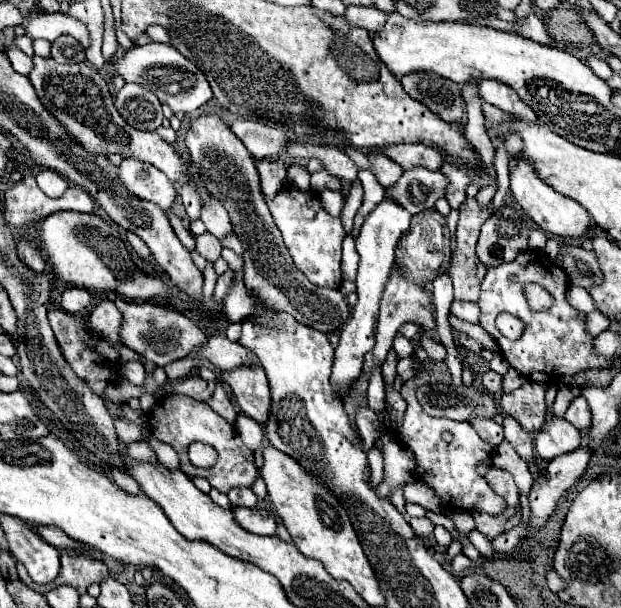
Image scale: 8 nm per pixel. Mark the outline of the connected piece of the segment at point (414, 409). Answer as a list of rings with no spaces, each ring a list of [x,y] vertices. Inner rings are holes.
[[[426,360],[424,366],[426,368],[416,378],[408,380],[402,388],[402,394],[406,396],[406,402],[408,402],[408,410],[404,414],[404,426],[398,430],[396,436],[414,452],[416,464],[418,464],[418,468],[416,468],[418,474],[422,476],[422,480],[428,486],[432,486],[436,490],[436,494],[440,496],[440,500],[446,508],[468,510],[468,512],[482,510],[492,516],[502,514],[506,510],[504,498],[494,494],[492,488],[486,484],[486,480],[482,476],[478,476],[478,472],[476,472],[476,466],[492,454],[492,446],[488,442],[484,442],[470,424],[454,422],[450,418],[432,418],[422,410],[422,406],[418,406],[416,388],[420,382],[440,382],[446,386],[452,382],[450,372],[444,362]],[[444,432],[454,434],[454,440],[450,444],[444,442],[444,438],[442,438]]]

